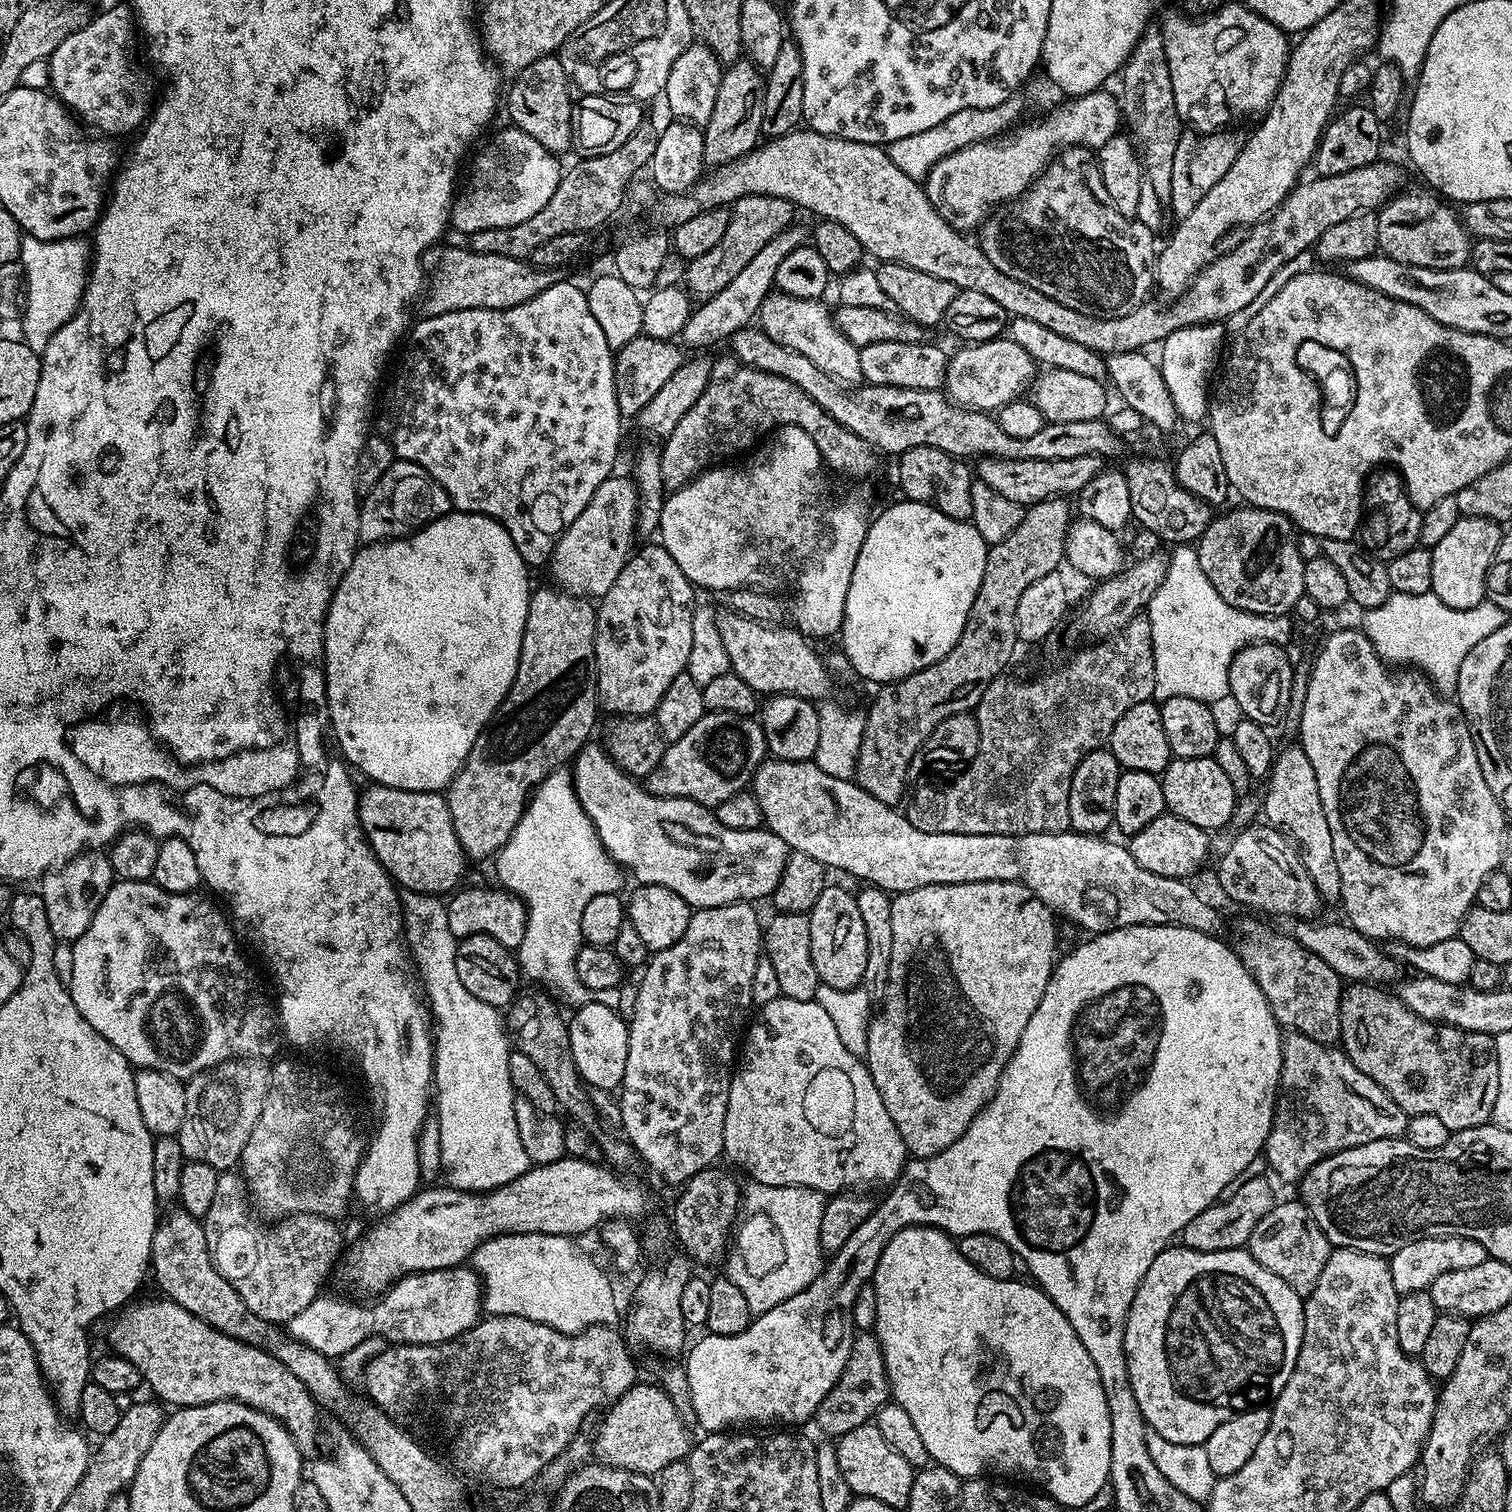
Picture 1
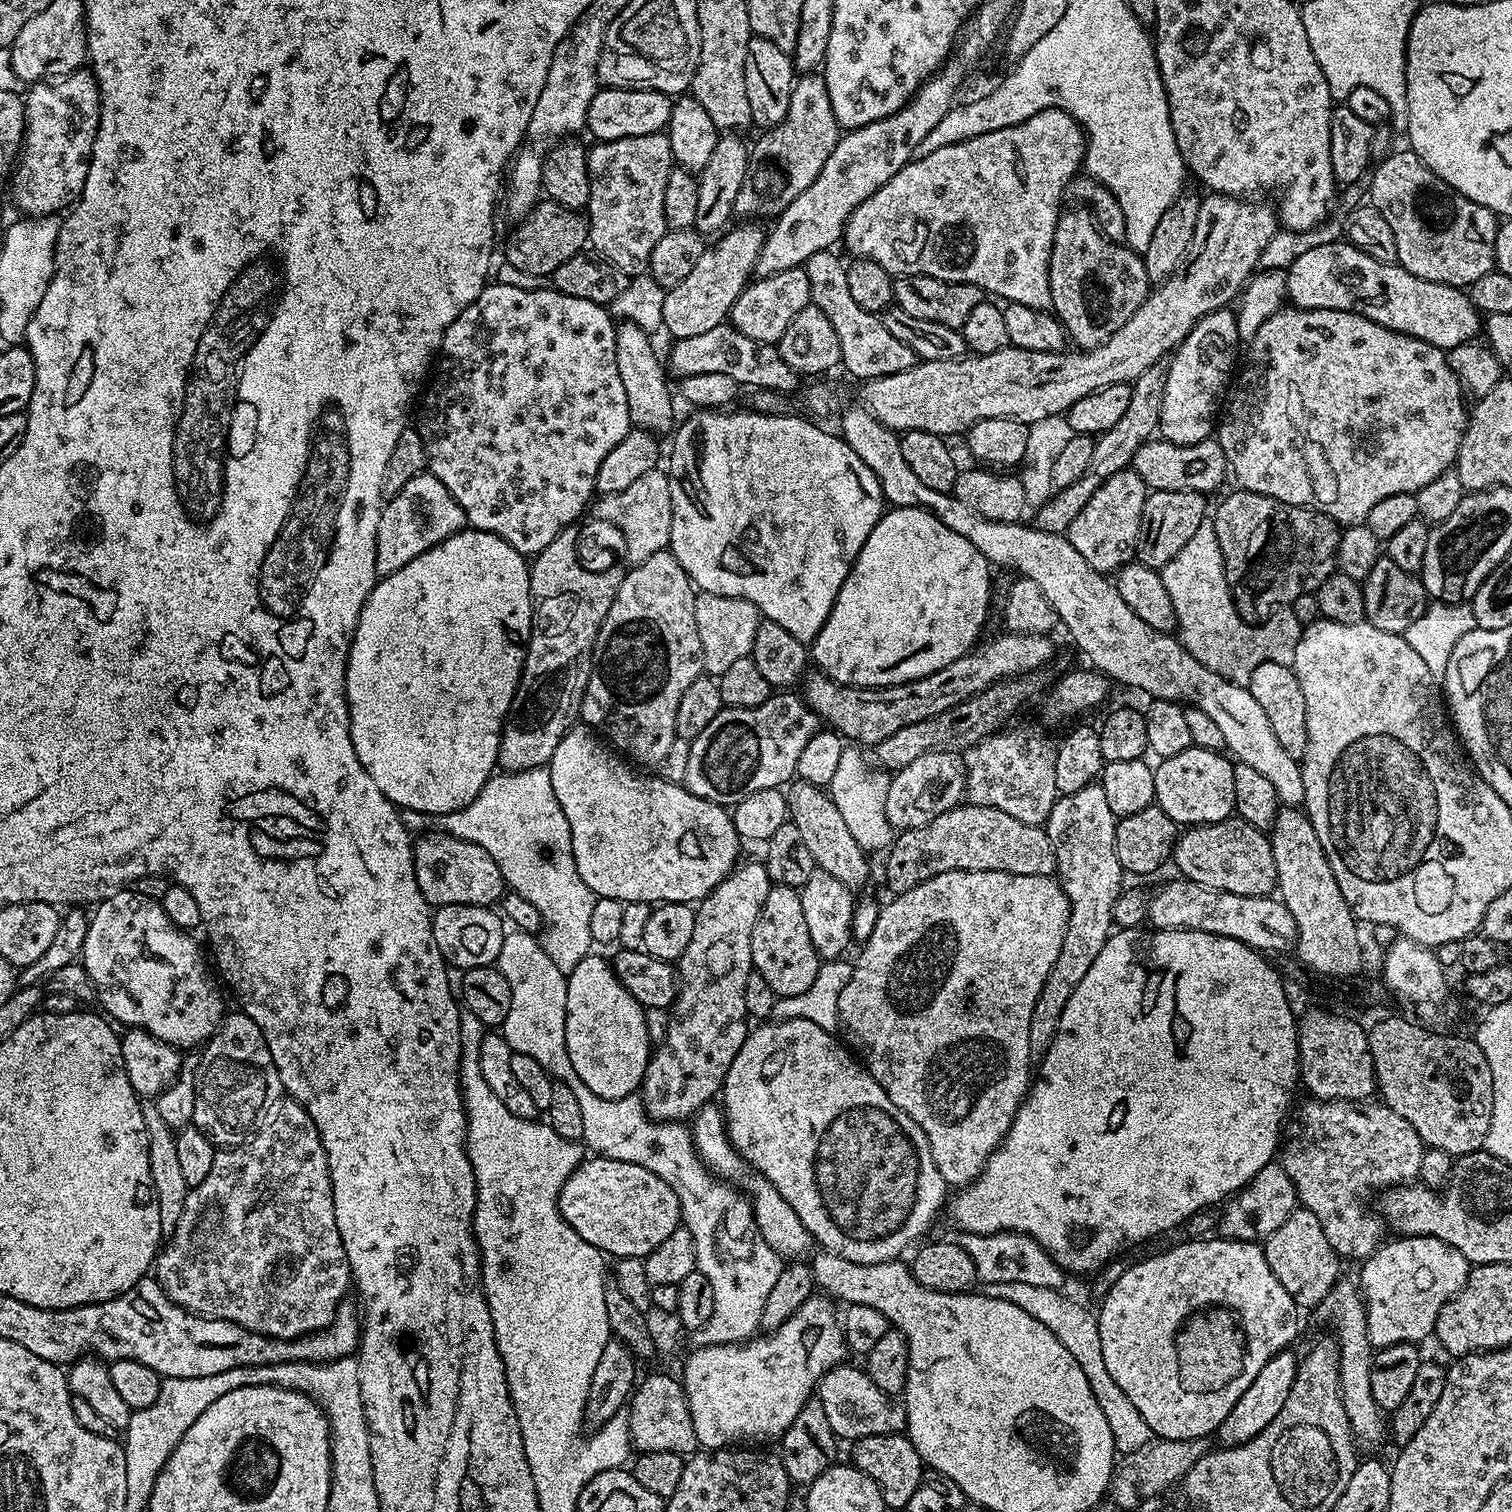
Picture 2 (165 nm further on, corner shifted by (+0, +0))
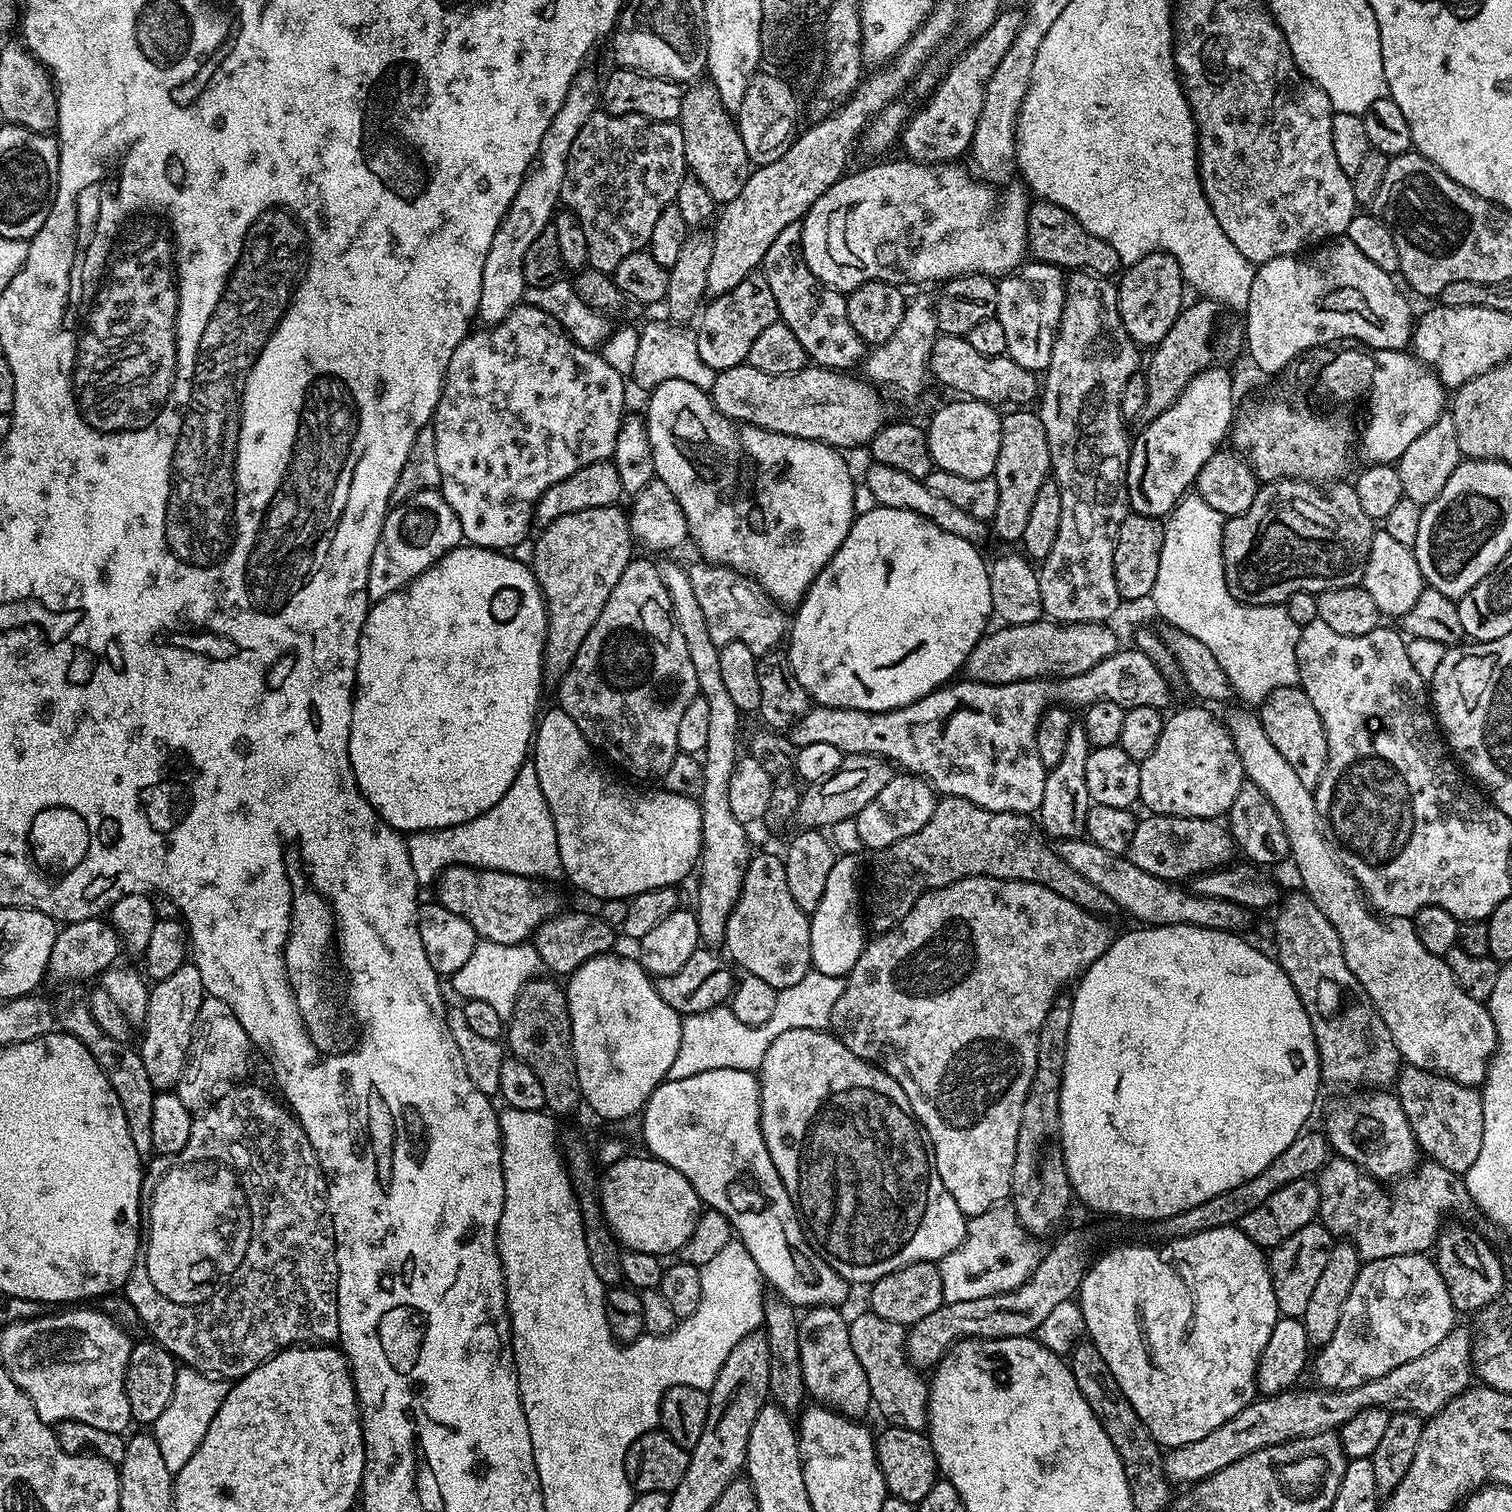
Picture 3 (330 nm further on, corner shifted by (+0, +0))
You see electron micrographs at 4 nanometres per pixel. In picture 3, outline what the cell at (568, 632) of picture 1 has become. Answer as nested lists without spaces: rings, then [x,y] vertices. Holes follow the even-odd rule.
[[[594,506],[590,510],[578,510],[574,514],[566,514],[553,524],[543,529],[540,537],[535,537],[536,549],[533,562],[530,565],[532,573],[541,592],[544,593],[544,603],[548,610],[548,633],[544,643],[544,674],[549,681],[559,681],[570,670],[582,642],[586,642],[586,634],[598,622],[598,614],[606,606],[614,586],[618,586],[618,578],[622,578],[622,570],[634,558],[634,537],[628,527],[629,513],[623,512],[623,507]]]

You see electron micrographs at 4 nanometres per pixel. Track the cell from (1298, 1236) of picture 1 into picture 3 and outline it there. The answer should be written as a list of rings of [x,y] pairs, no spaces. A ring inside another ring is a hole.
[[[1313,1222],[1302,1226],[1302,1230],[1290,1234],[1286,1242],[1271,1249],[1272,1285],[1276,1304],[1280,1307],[1280,1316],[1304,1317],[1306,1306],[1314,1294],[1314,1286],[1318,1286],[1318,1278],[1322,1278],[1322,1270],[1326,1270],[1326,1262],[1330,1262],[1333,1243],[1332,1233],[1323,1224]]]

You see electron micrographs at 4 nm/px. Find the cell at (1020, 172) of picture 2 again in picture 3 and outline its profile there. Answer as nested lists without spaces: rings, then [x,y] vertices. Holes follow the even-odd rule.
[[[907,158],[892,160],[889,164],[876,164],[865,172],[856,172],[845,175],[837,184],[828,189],[828,193],[814,202],[814,206],[804,215],[800,230],[800,254],[804,258],[804,265],[820,279],[820,283],[836,289],[837,292],[845,294],[853,292],[858,286],[862,286],[871,280],[881,280],[887,284],[904,286],[908,284],[924,284],[927,280],[940,280],[947,282],[958,276],[991,276],[993,278],[1004,278],[1012,272],[1028,252],[1028,208],[1023,204],[1023,187],[1012,188],[1008,192],[1008,208],[996,208],[997,189],[991,183],[979,178],[974,178],[973,173],[967,167],[959,168],[956,162],[946,164],[917,164]]]

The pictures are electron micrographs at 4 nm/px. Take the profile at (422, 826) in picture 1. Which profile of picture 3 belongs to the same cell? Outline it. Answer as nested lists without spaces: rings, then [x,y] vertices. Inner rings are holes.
[[[452,866],[439,877],[440,903],[446,910],[466,918],[474,926],[477,937],[490,943],[522,944],[535,933],[550,914],[555,913],[560,900],[547,883],[509,872],[489,872],[467,866]]]

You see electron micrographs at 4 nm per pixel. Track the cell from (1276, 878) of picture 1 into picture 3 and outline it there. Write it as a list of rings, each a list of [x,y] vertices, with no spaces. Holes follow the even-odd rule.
[[[1148,814],[1145,817],[1137,823],[1126,849],[1128,859],[1138,866],[1138,870],[1146,870],[1163,880],[1184,882],[1201,872],[1223,868],[1233,859],[1234,841],[1223,823],[1189,816]]]

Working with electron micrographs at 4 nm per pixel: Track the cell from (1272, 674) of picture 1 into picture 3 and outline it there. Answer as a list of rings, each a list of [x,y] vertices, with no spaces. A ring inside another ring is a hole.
[[[1299,686],[1290,688],[1276,688],[1259,705],[1258,715],[1262,730],[1266,730],[1266,738],[1274,742],[1278,754],[1290,762],[1294,774],[1302,778],[1306,787],[1315,789],[1316,783],[1320,781],[1320,775],[1328,757],[1328,747],[1324,737],[1324,727],[1318,718],[1318,712]]]

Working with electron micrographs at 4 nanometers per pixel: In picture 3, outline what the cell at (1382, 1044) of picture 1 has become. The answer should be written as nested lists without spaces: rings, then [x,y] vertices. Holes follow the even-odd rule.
[[[1404,1066],[1401,1067],[1394,1081],[1394,1095],[1410,1122],[1421,1153],[1425,1157],[1429,1156],[1427,1159],[1431,1163],[1440,1164],[1455,1174],[1463,1174],[1466,1170],[1470,1170],[1470,1166],[1474,1166],[1474,1158],[1478,1158],[1478,1150],[1482,1150],[1482,1122],[1484,1121],[1481,1093],[1475,1087],[1460,1084],[1457,1080],[1449,1080],[1438,1072]]]

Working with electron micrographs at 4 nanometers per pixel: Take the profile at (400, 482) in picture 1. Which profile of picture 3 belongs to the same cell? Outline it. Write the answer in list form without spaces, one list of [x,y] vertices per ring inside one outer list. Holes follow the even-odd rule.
[[[439,491],[419,492],[404,504],[395,505],[384,519],[374,558],[370,558],[369,601],[381,600],[399,588],[407,588],[408,583],[418,578],[431,564],[437,564],[447,552],[461,547],[463,540],[462,526]]]

